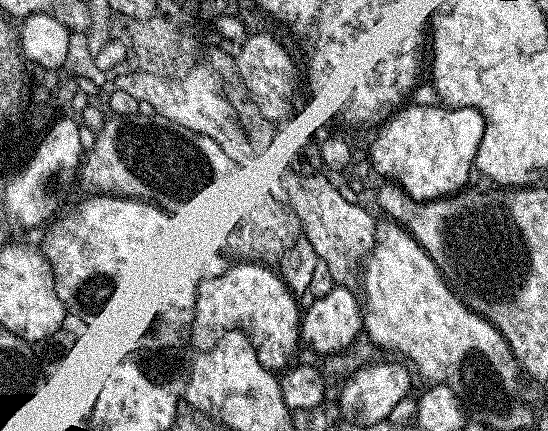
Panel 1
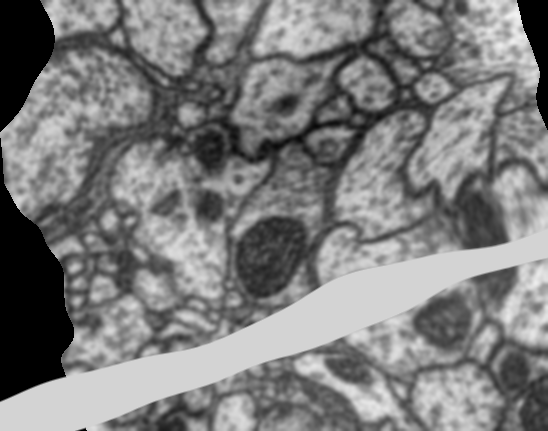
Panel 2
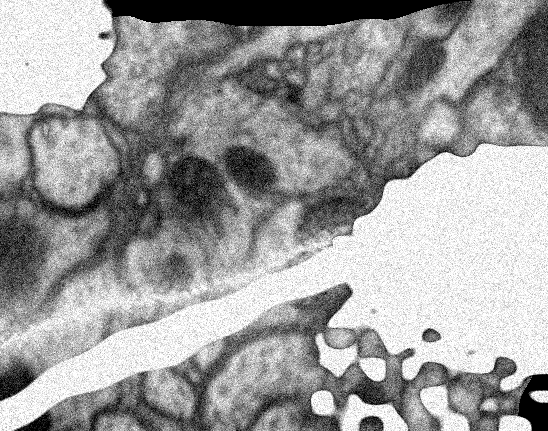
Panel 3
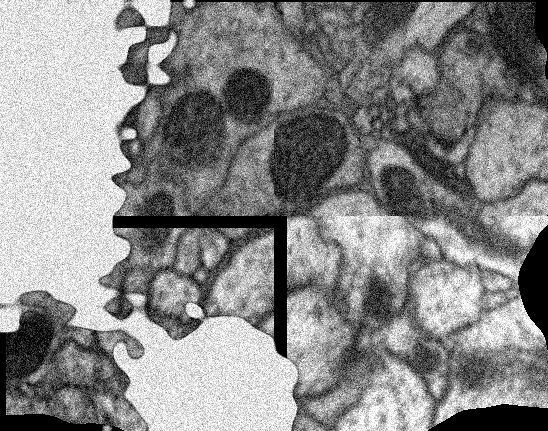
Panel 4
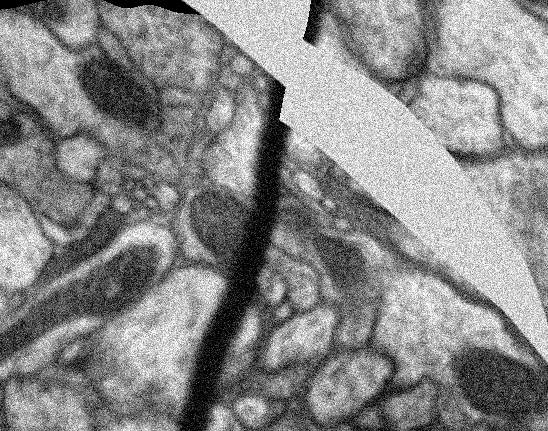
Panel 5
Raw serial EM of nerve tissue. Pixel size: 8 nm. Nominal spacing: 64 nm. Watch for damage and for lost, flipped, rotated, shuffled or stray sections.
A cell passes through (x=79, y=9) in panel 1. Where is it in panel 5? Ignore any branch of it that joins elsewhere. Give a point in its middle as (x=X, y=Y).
(x=177, y=122)

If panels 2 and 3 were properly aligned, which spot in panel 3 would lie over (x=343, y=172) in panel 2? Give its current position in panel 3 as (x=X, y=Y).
(x=240, y=351)

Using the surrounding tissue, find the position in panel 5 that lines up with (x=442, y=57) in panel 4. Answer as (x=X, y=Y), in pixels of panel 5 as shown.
(x=52, y=143)

